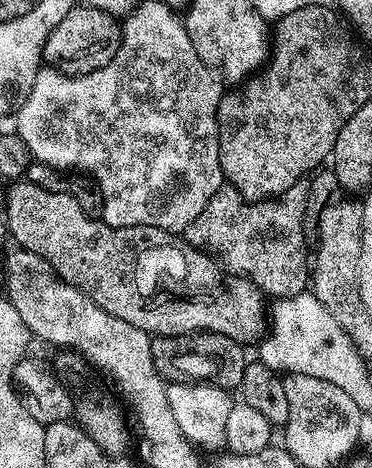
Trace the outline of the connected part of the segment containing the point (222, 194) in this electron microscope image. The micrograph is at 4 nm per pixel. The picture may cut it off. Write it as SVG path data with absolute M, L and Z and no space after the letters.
M303 183L294 185L287 199L254 201L244 199L237 188L222 186L182 236L192 247L219 261L231 275L248 277L265 297L296 296L310 284L310 252L304 249L304 214L309 196Z

